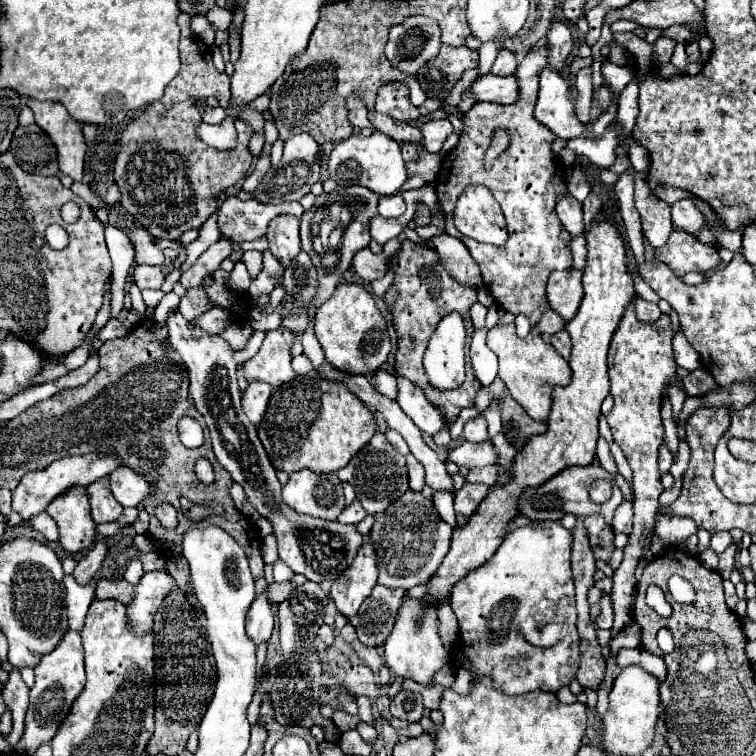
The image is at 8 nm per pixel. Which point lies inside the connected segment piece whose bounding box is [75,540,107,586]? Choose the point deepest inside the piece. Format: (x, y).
(91, 562)

